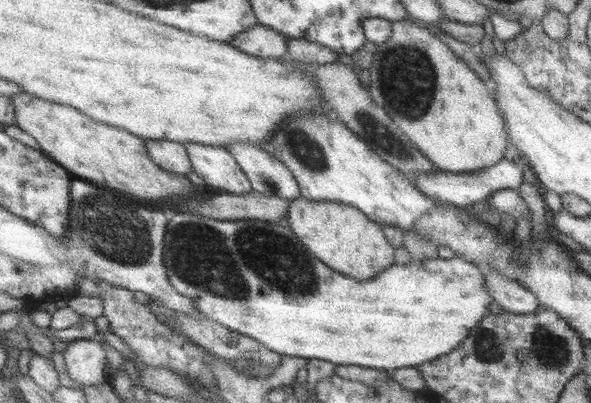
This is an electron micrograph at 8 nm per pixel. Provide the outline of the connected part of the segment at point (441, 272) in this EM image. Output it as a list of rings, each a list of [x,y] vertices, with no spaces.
[[[195,213],[171,214],[171,222],[166,237],[167,251],[165,265],[168,267],[169,277],[172,284],[183,295],[188,295],[201,313],[209,319],[224,323],[233,331],[250,335],[264,343],[269,349],[285,354],[287,357],[306,357],[311,359],[324,359],[335,365],[360,365],[374,367],[375,369],[395,370],[401,367],[419,367],[424,363],[440,358],[445,354],[455,351],[465,338],[469,337],[470,331],[488,314],[488,305],[492,303],[487,283],[484,283],[484,269],[475,266],[468,259],[456,255],[451,259],[438,257],[435,259],[413,260],[408,264],[395,264],[388,270],[382,271],[376,278],[360,280],[343,272],[337,271],[328,263],[313,253],[305,242],[297,235],[292,227],[283,227],[279,222],[270,222],[262,219],[243,219],[239,221],[221,221]]]

